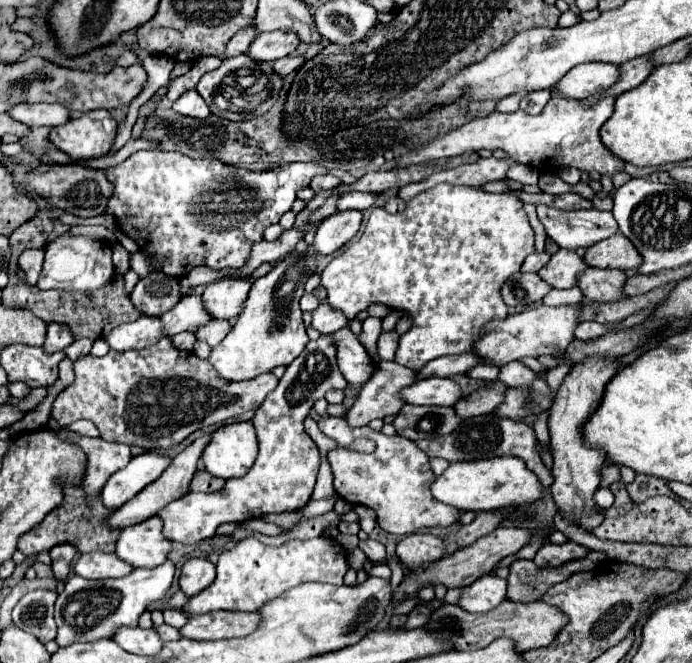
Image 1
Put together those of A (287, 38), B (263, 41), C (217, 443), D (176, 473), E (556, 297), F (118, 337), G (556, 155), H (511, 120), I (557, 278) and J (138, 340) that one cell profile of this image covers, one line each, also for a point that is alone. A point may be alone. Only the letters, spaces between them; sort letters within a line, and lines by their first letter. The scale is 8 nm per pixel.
A B
C
D
E
F J
G H
I

